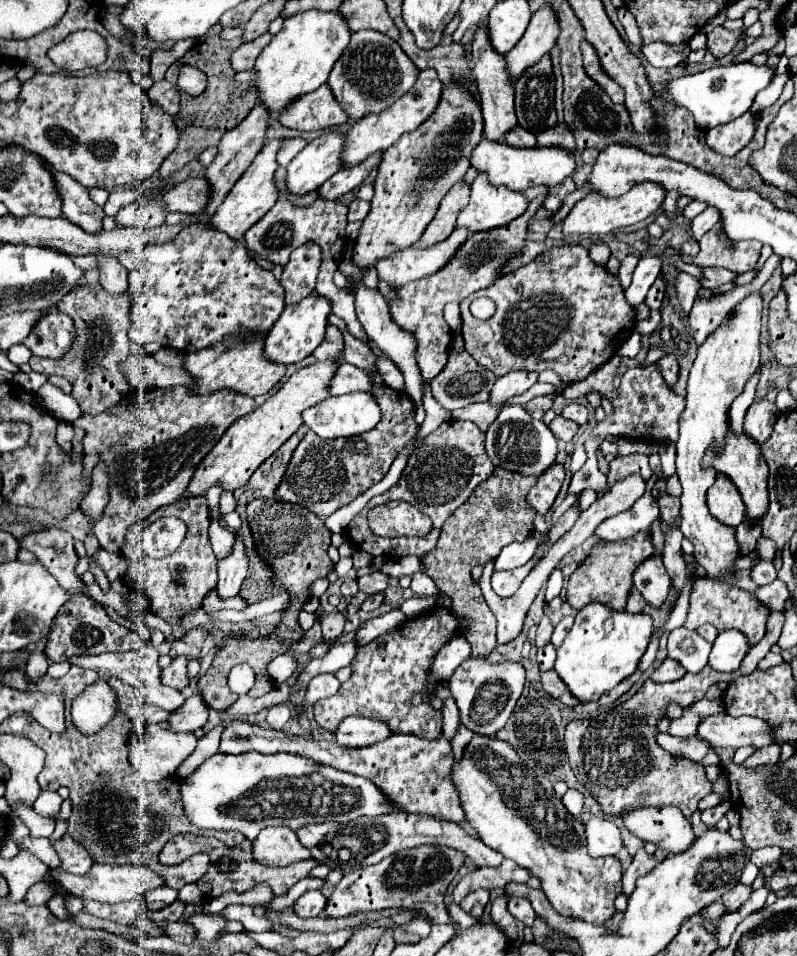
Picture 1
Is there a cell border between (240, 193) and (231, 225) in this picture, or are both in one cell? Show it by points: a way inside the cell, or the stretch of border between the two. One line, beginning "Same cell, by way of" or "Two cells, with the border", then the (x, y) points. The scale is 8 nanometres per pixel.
Same cell, by way of (240, 211)

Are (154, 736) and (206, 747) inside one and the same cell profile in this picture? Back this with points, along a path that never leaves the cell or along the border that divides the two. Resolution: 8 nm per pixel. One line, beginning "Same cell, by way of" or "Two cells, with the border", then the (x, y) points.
Two cells, with the border (177, 774), (178, 767), (196, 748), (197, 740)

